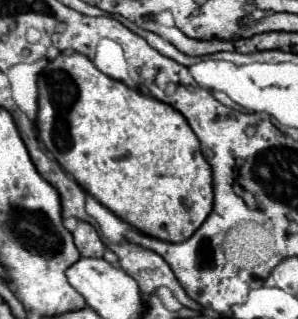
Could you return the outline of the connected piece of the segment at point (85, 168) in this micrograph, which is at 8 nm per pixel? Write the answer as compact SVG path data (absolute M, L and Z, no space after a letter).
M59 53L39 77L39 139L55 161L109 211L119 215L141 233L169 241L187 241L213 211L211 167L201 155L199 139L187 121L171 105L141 95L121 81L103 75L81 53Z

